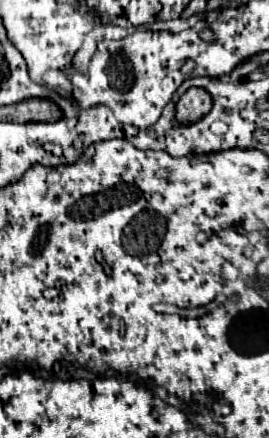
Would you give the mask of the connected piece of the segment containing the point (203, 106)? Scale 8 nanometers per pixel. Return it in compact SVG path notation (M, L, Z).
M189 88L177 102L177 122L195 122L213 106L213 98L203 88Z

